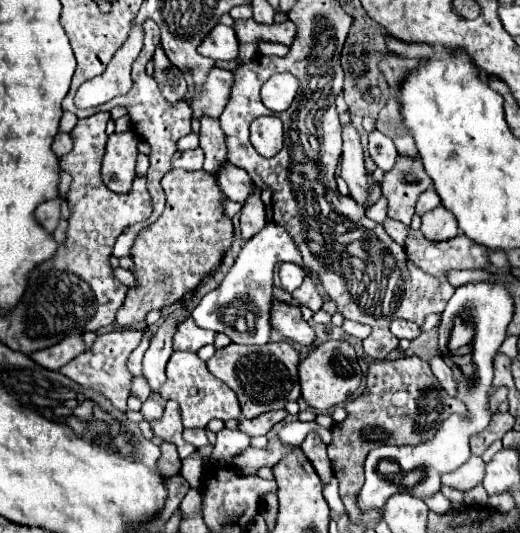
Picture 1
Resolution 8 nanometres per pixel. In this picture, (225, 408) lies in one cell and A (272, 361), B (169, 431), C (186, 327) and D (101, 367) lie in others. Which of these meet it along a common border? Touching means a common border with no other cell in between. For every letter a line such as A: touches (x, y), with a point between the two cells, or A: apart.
A: touches (227, 385)
B: touches (180, 411)
C: touches (186, 350)
D: apart

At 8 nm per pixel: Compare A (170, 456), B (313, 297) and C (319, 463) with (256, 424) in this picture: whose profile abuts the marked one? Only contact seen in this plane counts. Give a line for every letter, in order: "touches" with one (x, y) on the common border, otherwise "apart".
A: apart
B: apart
C: apart

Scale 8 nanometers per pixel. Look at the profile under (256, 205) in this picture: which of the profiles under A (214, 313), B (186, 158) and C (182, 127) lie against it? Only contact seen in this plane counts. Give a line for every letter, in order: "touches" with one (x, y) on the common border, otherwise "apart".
A: touches (257, 232)
B: apart
C: apart

